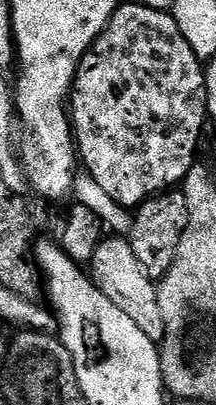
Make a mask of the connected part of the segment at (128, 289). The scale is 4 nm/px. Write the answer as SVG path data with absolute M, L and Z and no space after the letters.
M106 237L103 238L91 257L88 264L89 274L92 276L95 285L116 305L116 309L136 324L150 340L161 342L164 333L164 321L160 318L160 305L158 301L158 289L155 280L136 261L136 253L132 253L132 245L126 237Z

